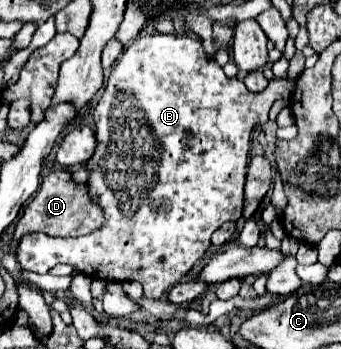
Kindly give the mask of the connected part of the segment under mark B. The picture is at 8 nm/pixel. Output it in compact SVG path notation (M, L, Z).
M154 33L154 35L144 35L136 37L128 49L122 53L122 57L116 61L112 67L108 85L104 89L102 99L98 101L94 109L94 123L96 123L96 153L94 157L86 163L90 169L90 179L88 187L92 197L96 195L96 201L104 207L106 221L104 225L84 237L74 237L74 239L54 239L44 233L30 233L26 239L20 241L18 245L18 263L22 269L34 271L34 273L48 273L58 263L72 265L74 269L86 273L92 279L102 279L102 281L138 281L144 287L144 295L148 299L160 299L170 287L174 287L190 269L192 265L204 255L204 251L210 247L210 237L212 233L222 227L226 221L236 221L242 215L242 205L244 205L244 183L246 183L246 163L248 163L248 149L250 149L250 133L258 123L268 121L268 111L276 99L288 99L294 93L294 83L288 79L274 77L270 79L268 87L264 91L252 93L246 89L244 81L240 79L228 79L224 71L204 55L202 43L194 35L164 35L164 33Z

